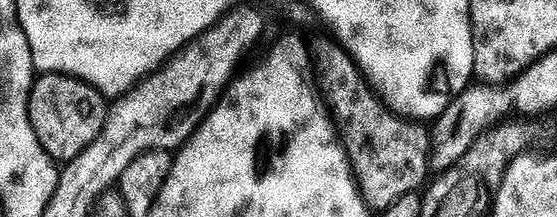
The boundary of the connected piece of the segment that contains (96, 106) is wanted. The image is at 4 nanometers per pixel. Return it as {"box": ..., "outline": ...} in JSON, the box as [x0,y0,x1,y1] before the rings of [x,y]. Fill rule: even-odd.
{"box":[30,74,109,162],"outline":[[[43,74],[35,81],[30,96],[30,114],[32,126],[39,135],[45,152],[56,162],[66,162],[77,158],[93,141],[104,135],[103,127],[109,111],[108,97],[86,80],[76,80],[74,76],[62,74]]]}

